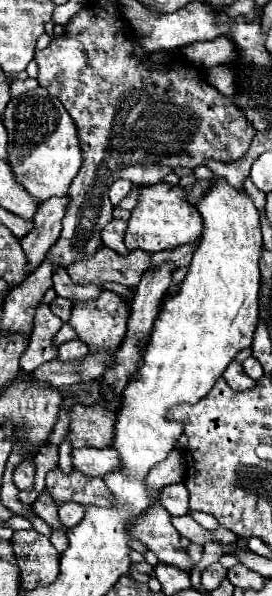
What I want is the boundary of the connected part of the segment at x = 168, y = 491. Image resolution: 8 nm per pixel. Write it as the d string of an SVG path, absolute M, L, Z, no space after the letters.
M183 483L167 485L163 489L159 501L171 515L187 515L189 513L189 493Z

